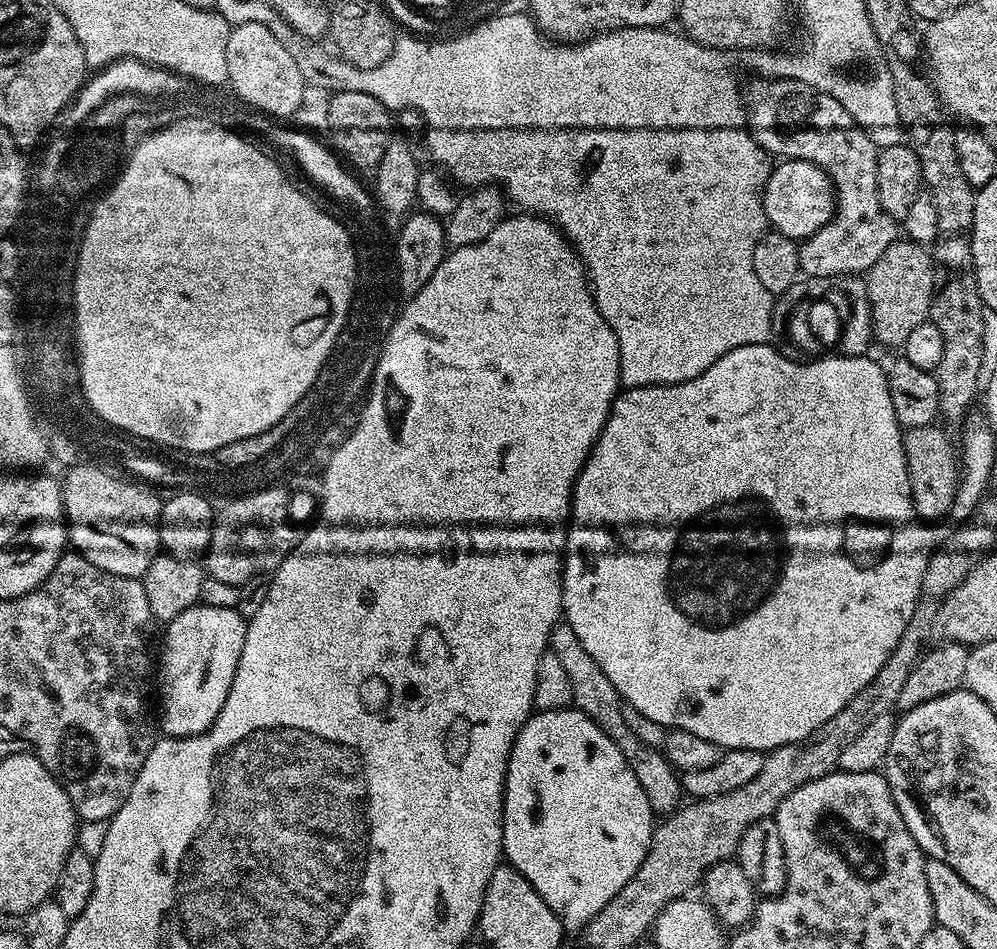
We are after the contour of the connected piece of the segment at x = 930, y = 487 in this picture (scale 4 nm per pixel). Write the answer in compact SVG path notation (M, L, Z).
M936 424L914 426L904 432L904 453L912 505L917 517L924 522L947 517L952 511L956 488L960 485L958 452L954 444L952 448L951 438Z

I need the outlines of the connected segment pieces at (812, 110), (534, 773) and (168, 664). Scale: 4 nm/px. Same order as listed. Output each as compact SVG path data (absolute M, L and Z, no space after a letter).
M756 78L746 88L746 127L758 146L766 149L769 156L785 160L809 160L814 162L832 179L836 190L836 213L813 236L800 244L800 270L803 275L826 278L827 276L856 276L867 273L886 246L898 239L898 221L890 218L878 202L878 174L876 173L877 147L863 128L857 126L854 118L846 114L846 106L830 94L818 90L801 80L781 80L779 78Z
M574 706L571 708L559 708L558 710L546 710L545 712L536 710L528 717L528 721L522 726L522 730L516 736L516 741L512 747L512 753L508 755L508 773L504 779L504 855L503 859L512 867L519 870L534 886L536 893L542 895L543 892L552 892L552 904L550 910L556 908L568 908L568 916L576 916L576 908L582 908L586 914L598 914L630 878L642 866L642 858L646 858L648 847L652 841L652 830L654 827L654 813L650 802L646 798L646 790L638 786L638 778L634 778L634 770L622 758L622 750L598 730L598 726L586 714L582 714Z
M201 603L182 610L178 618L167 621L164 653L158 656L158 724L165 737L197 736L218 718L220 705L226 702L229 683L236 673L236 657L242 654L245 627L245 617L239 615L235 608L211 608Z

